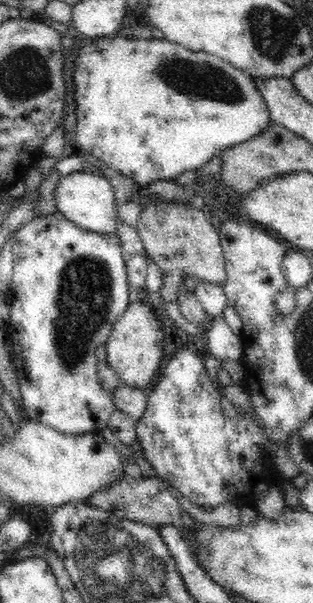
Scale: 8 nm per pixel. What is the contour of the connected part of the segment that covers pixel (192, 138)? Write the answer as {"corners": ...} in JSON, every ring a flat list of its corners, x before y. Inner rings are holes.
{"corners":[[118,34,96,37,95,42,82,47,72,74,77,104,76,146,131,178,137,186,169,181,180,172,199,169,227,148,255,138,274,124,250,73,235,68,223,58,188,51,166,39,129,40]]}

